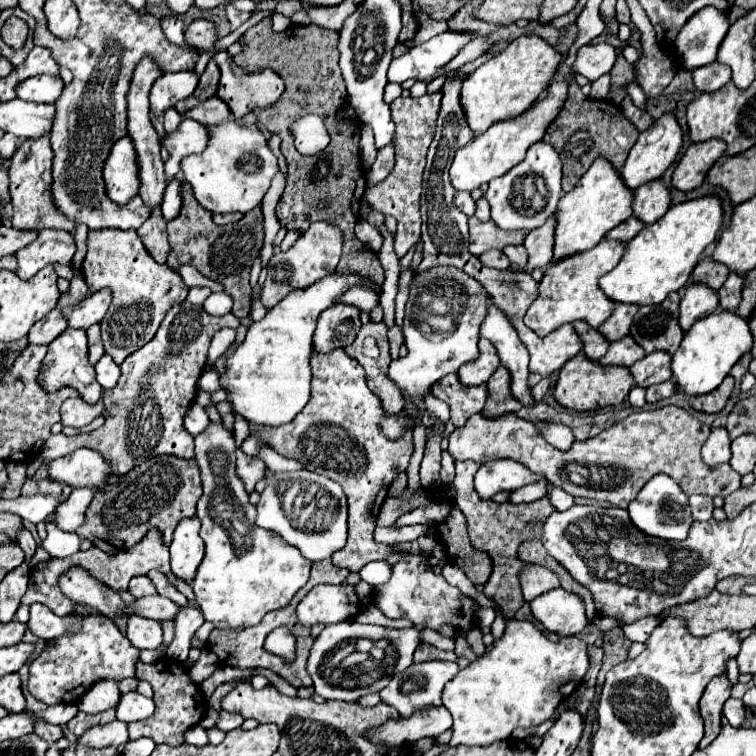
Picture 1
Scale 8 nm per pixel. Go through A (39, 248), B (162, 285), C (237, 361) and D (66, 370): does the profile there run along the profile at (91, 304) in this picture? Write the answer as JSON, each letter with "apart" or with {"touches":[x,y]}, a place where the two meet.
{"A":"apart","B":{"touches":[110,300]},"C":"apart","D":{"touches":[76,328]}}

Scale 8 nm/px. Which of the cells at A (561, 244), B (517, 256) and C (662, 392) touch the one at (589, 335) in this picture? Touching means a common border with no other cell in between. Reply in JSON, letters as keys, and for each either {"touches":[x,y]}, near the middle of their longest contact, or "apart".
{"A":"apart","B":"apart","C":"apart"}

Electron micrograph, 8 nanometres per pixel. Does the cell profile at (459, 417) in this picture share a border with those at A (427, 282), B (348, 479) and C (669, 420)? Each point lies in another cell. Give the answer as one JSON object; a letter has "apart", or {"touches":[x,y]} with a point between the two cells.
{"A":{"touches":[441,379]},"B":"apart","C":{"touches":[468,419]}}

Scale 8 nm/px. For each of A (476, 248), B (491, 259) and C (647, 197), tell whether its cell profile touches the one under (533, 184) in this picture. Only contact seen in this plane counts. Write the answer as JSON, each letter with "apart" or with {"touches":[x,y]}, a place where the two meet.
{"A":{"touches":[506,229]},"B":"apart","C":"apart"}

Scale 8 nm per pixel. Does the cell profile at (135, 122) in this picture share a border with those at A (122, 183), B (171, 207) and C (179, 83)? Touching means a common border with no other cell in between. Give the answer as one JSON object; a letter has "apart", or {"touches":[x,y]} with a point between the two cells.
{"A":{"touches":[136,161]},"B":{"touches":[163,194]},"C":{"touches":[150,90]}}

